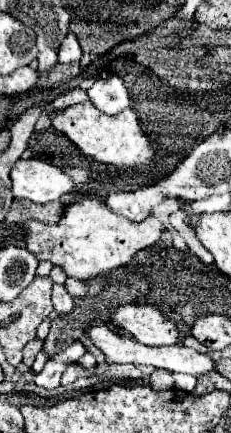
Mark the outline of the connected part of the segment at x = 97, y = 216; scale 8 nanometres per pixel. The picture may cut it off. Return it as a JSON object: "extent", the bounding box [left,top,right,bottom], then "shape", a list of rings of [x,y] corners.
{"extent":[20,195,166,281],"shape":[[[84,195],[80,201],[66,207],[56,225],[42,223],[38,219],[26,219],[20,225],[24,229],[26,247],[36,253],[40,261],[52,261],[54,265],[62,265],[68,277],[82,281],[130,263],[130,259],[140,249],[152,247],[166,231],[166,227],[156,217],[148,217],[136,223],[126,219],[124,215],[114,213],[108,205],[104,205],[100,197],[90,195]]]}

